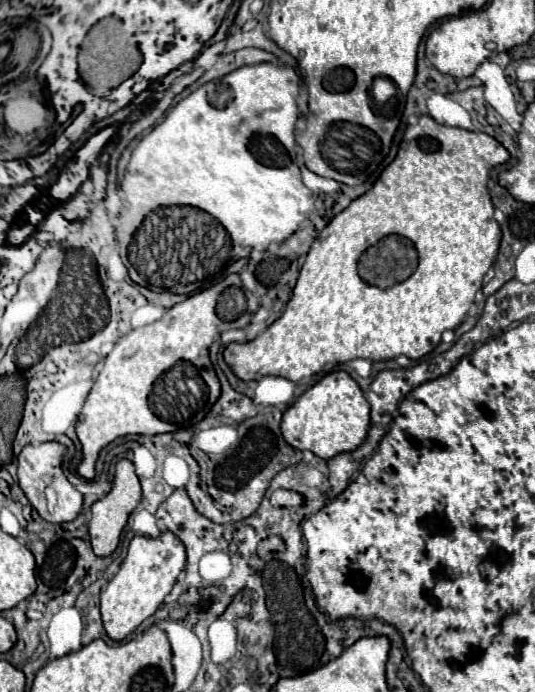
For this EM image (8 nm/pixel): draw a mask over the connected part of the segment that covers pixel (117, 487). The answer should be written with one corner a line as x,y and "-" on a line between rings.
122,459
116,463
116,475
114,475
114,485
112,485
112,491
98,499
94,505
92,505
92,521
90,521
90,539
92,539
92,549
96,555
100,557
108,557
114,553
114,549
118,547
120,543
120,535
122,535
122,529
126,527
128,523
128,517
130,513
136,509
136,505
140,503
142,499
142,491
140,491
140,481
134,473
134,463
128,461
128,459

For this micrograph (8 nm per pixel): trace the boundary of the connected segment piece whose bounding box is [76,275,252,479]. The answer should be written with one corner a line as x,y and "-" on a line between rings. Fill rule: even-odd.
230,275
222,283
170,307
164,317
152,325
130,331
116,347
103,346
100,357
104,365
94,379
76,425
84,453
78,473
84,479
94,477
98,453
110,441
132,434
158,435
194,427
212,409
220,397
220,381
216,379
216,371
212,371
208,349
218,333
246,327
252,319
252,313
244,313
236,321
224,321
216,313
220,293
236,283
236,275

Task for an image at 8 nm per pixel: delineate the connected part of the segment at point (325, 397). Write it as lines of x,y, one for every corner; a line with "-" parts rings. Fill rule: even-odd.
342,369
324,375
310,387
296,403
292,403
282,417
282,435
294,449
310,449
322,459
330,459
344,451
358,449
370,427
370,405
362,395
358,383

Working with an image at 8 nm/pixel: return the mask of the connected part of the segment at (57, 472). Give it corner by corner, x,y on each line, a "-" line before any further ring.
56,441
26,445
18,455
18,483
24,495
30,499
32,507
50,523
72,521
78,517
82,509
82,493
78,493
74,485
66,479
60,465
62,457
64,457
64,445

